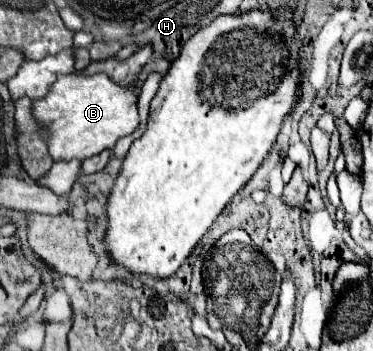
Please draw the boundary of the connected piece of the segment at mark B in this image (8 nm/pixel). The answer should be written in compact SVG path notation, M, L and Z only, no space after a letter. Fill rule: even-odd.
M73 72L59 76L45 98L33 100L31 114L41 128L41 138L53 162L91 158L105 148L113 148L121 136L131 134L139 126L135 92L111 82L105 74L79 76Z

